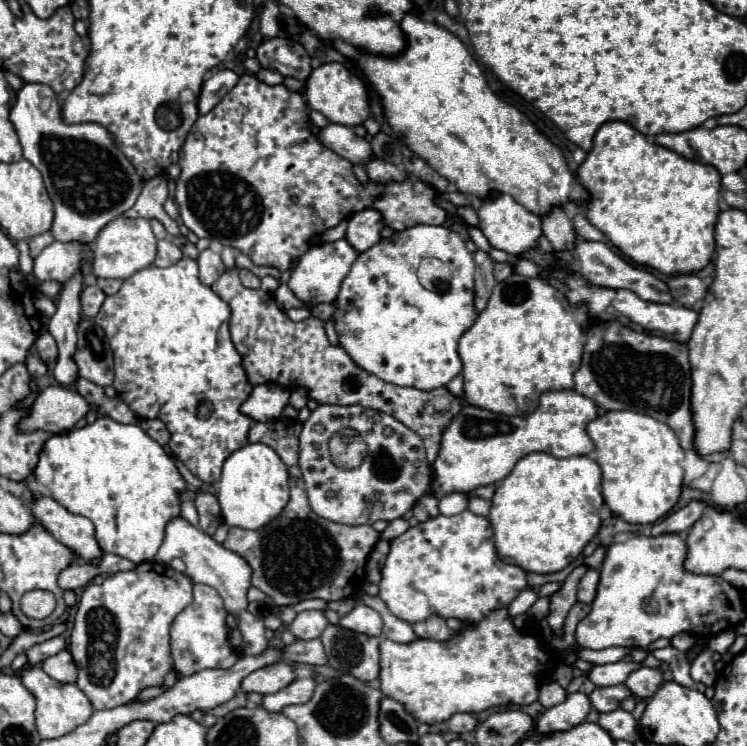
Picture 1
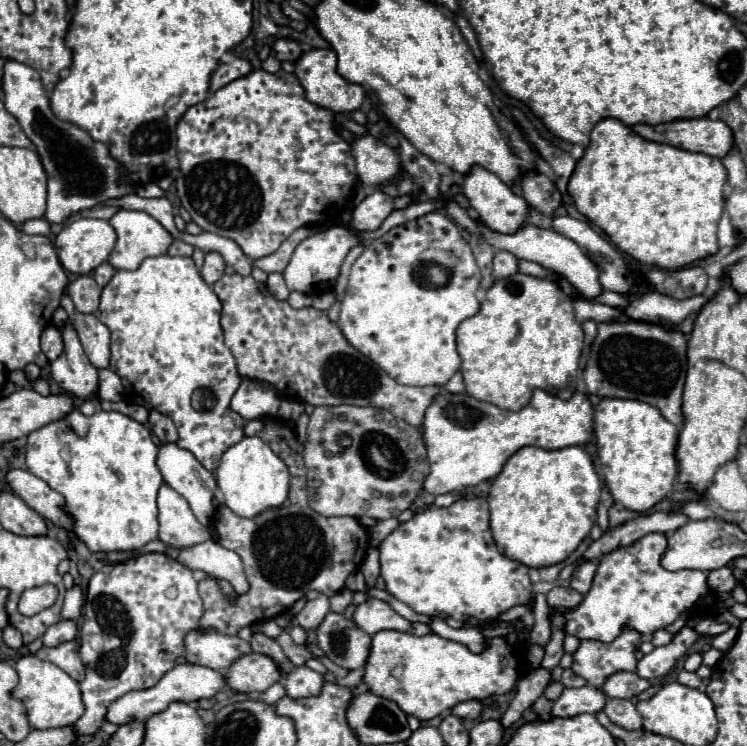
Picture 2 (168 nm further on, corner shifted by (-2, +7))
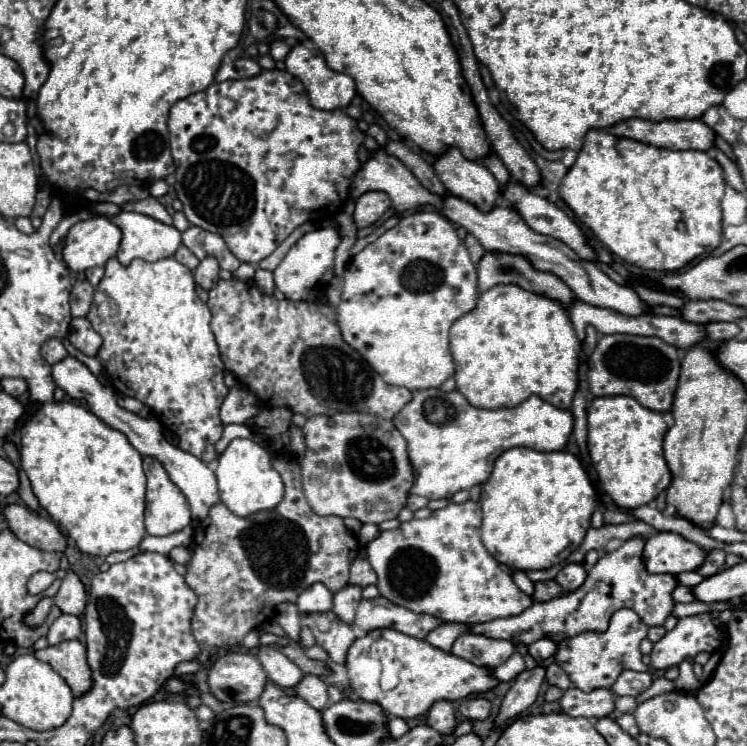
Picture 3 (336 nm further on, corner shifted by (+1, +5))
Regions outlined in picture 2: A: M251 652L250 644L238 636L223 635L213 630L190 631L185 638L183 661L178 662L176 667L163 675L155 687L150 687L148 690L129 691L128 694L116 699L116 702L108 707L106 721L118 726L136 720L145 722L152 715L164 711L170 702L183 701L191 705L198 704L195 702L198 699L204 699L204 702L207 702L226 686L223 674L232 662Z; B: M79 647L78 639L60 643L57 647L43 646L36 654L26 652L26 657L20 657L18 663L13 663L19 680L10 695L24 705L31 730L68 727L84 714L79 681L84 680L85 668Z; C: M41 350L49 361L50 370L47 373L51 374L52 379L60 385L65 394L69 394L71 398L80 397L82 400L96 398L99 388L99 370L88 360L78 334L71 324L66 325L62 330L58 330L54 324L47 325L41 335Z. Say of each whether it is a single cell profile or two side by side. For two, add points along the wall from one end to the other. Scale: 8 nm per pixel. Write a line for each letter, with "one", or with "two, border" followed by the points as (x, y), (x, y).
A: two, border (183, 661), (209, 666), (222, 674)
B: two, border (35, 654), (42, 660), (53, 662), (78, 682)
C: two, border (60, 330), (59, 332), (63, 339), (63, 349), (55, 359), (49, 362)

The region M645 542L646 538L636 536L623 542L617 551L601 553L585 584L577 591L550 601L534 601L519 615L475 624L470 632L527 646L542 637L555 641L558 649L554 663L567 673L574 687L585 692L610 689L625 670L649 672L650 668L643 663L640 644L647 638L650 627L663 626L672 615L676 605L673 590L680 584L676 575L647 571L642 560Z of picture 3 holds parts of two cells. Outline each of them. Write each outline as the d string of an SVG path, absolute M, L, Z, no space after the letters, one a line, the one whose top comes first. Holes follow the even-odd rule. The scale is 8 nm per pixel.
M636 536L623 542L617 551L601 553L599 561L589 570L585 584L577 591L550 601L534 601L531 607L519 615L475 624L470 632L492 639L506 639L514 644L524 643L527 646L542 637L558 643L580 633L605 633L611 615L623 608L635 611L648 627L663 626L675 608L676 602L672 594L680 584L676 575L653 574L647 571L642 560L645 542L646 538Z
M619 609L611 615L609 627L605 633L580 633L558 642L554 663L557 663L567 673L574 687L578 687L581 691L610 689L621 672L625 670L650 671L650 668L643 663L643 654L640 651L640 644L647 638L649 628L632 609Z

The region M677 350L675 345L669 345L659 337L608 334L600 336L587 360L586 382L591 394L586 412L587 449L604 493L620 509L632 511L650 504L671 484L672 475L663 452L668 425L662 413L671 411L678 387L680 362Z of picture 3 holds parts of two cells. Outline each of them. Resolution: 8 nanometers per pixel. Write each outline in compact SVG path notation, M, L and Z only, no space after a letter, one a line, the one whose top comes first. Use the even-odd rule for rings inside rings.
M629 334L600 336L587 360L586 382L591 397L627 395L657 413L670 412L680 376L678 348L659 337Z
M627 395L594 396L587 406L586 421L590 461L604 493L616 506L624 510L637 510L667 490L672 475L663 452L668 425L662 413L646 409L637 399Z

